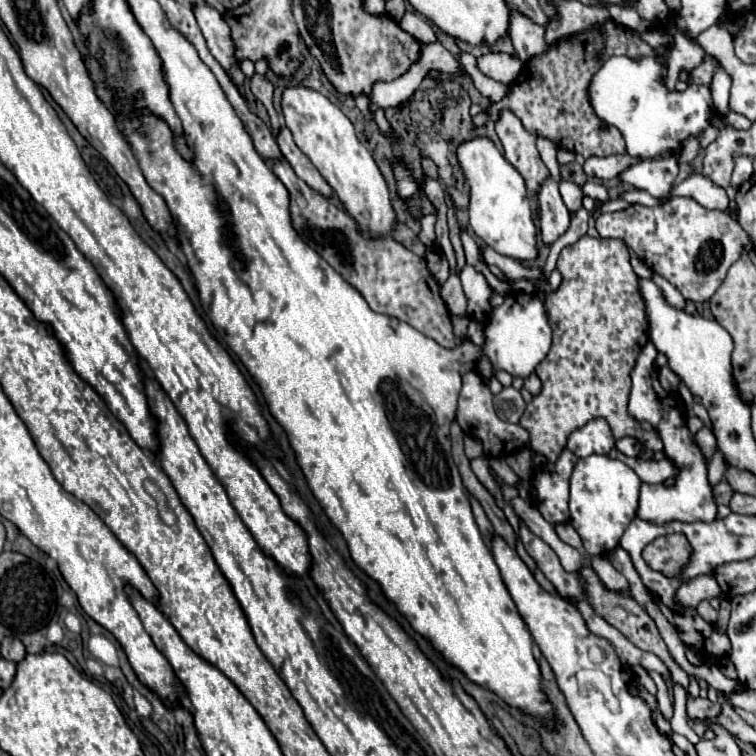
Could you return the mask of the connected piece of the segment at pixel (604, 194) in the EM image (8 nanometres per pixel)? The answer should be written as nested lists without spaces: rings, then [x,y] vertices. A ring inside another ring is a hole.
[[[588,180],[582,190],[584,190],[586,196],[598,198],[600,202],[608,202],[608,198],[610,198],[610,196],[608,196],[608,188],[602,186],[602,184],[598,184],[598,182],[594,182],[594,180]]]

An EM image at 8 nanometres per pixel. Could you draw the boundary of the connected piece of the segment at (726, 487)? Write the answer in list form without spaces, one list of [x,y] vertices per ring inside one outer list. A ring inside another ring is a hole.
[[[722,480],[718,486],[714,486],[712,490],[714,490],[714,500],[716,500],[716,504],[728,504],[730,498],[732,498],[732,494],[734,494],[734,490],[730,488],[730,484],[724,482],[724,480]]]

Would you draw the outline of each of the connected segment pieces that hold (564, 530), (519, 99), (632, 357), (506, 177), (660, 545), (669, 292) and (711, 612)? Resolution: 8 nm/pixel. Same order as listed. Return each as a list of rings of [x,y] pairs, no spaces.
[[[568,522],[558,524],[558,526],[556,526],[556,532],[558,532],[558,536],[560,536],[566,544],[570,544],[570,546],[576,548],[576,550],[582,550],[582,542],[580,542],[580,538],[578,538],[578,532],[576,532]]]
[[[610,18],[604,24],[592,26],[590,30],[584,30],[568,38],[560,38],[544,54],[530,58],[530,62],[524,64],[518,78],[510,82],[510,92],[500,102],[492,102],[488,110],[474,116],[474,124],[482,126],[488,120],[496,122],[502,110],[510,110],[514,116],[520,118],[522,126],[530,134],[548,138],[556,146],[570,152],[574,148],[574,152],[582,154],[584,158],[626,154],[626,142],[620,130],[616,126],[602,122],[594,114],[594,108],[588,98],[588,84],[592,76],[600,70],[600,66],[610,56],[642,58],[642,56],[658,56],[658,54],[634,30]]]
[[[582,236],[576,244],[566,246],[560,252],[558,270],[562,274],[562,284],[558,290],[548,294],[540,292],[553,330],[550,352],[536,368],[536,374],[542,380],[542,392],[534,396],[520,418],[520,426],[530,434],[532,452],[544,454],[550,462],[556,462],[560,452],[566,448],[568,436],[594,418],[604,418],[610,424],[616,440],[636,436],[644,446],[660,452],[660,438],[656,438],[656,434],[644,432],[640,422],[628,414],[628,396],[632,388],[630,372],[642,346],[646,346],[646,304],[640,294],[638,276],[630,266],[630,252],[626,242],[614,238],[602,240]]]
[[[486,136],[466,140],[456,150],[460,170],[470,186],[470,226],[478,238],[502,256],[532,260],[536,258],[536,226],[532,222],[532,202],[520,172],[500,154]]]
[[[684,534],[660,536],[648,544],[648,548],[644,550],[644,558],[650,568],[668,576],[676,576],[690,558],[690,544]]]
[[[654,274],[652,276],[652,280],[654,280],[654,284],[662,290],[662,294],[664,294],[664,298],[666,298],[666,302],[670,304],[670,306],[674,306],[674,308],[684,308],[686,306],[686,298],[666,280],[666,278],[662,278],[662,276],[658,276],[658,274]]]
[[[703,600],[698,604],[698,614],[706,620],[706,622],[710,622],[710,624],[716,624],[716,616],[718,616],[718,612],[710,606],[709,601]]]

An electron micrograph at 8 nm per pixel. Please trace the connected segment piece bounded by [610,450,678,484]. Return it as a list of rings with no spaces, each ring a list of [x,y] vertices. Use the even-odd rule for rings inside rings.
[[[612,450],[610,456],[628,464],[640,476],[640,480],[648,482],[648,484],[660,484],[678,472],[678,468],[668,458],[664,458],[664,460],[644,460],[640,456],[630,458],[630,456],[624,456],[620,450]]]

